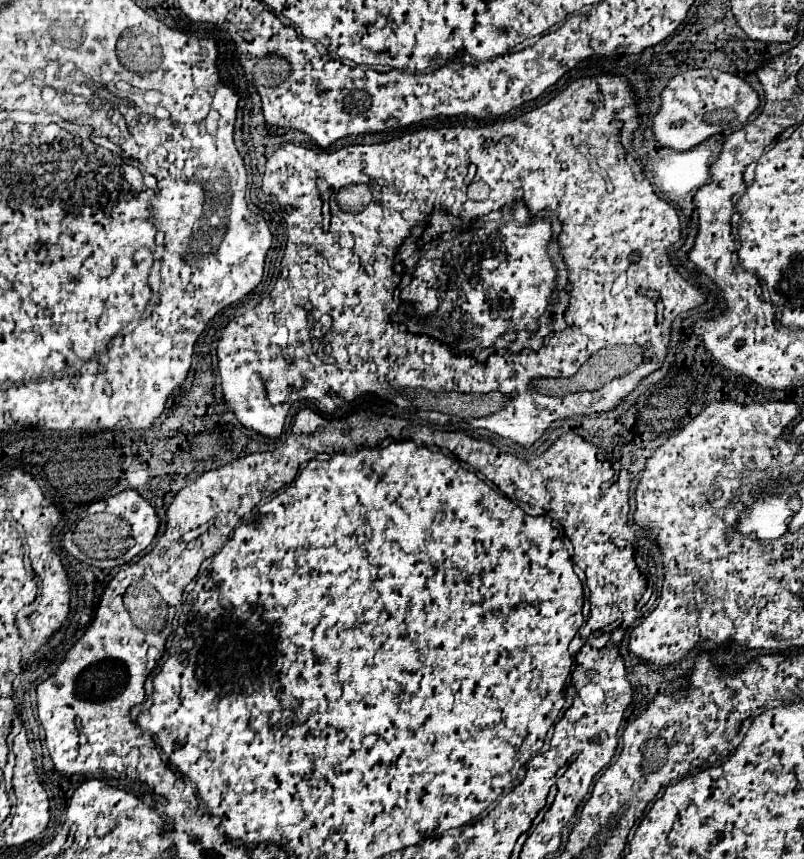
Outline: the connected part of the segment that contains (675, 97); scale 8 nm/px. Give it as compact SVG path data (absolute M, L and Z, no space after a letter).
M687 70L661 92L661 110L653 118L653 134L661 146L689 150L715 134L723 134L725 126L743 126L757 108L759 94L743 78L721 70Z

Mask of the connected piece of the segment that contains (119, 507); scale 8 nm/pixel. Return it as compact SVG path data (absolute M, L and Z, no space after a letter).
M125 490L109 500L89 504L82 512L82 518L99 512L117 514L117 516L121 516L121 520L125 518L133 526L133 540L135 540L135 546L131 548L131 552L126 552L119 558L93 560L94 566L105 569L129 563L132 558L143 552L153 542L153 538L159 530L159 524L161 524L155 508L145 498L141 498L141 494L135 490Z

